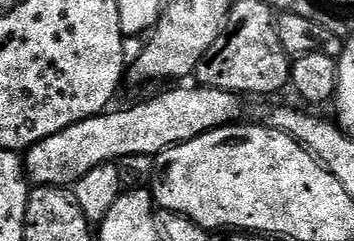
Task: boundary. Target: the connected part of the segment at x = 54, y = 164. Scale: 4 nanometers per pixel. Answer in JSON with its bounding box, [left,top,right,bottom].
[23,86,242,188]

